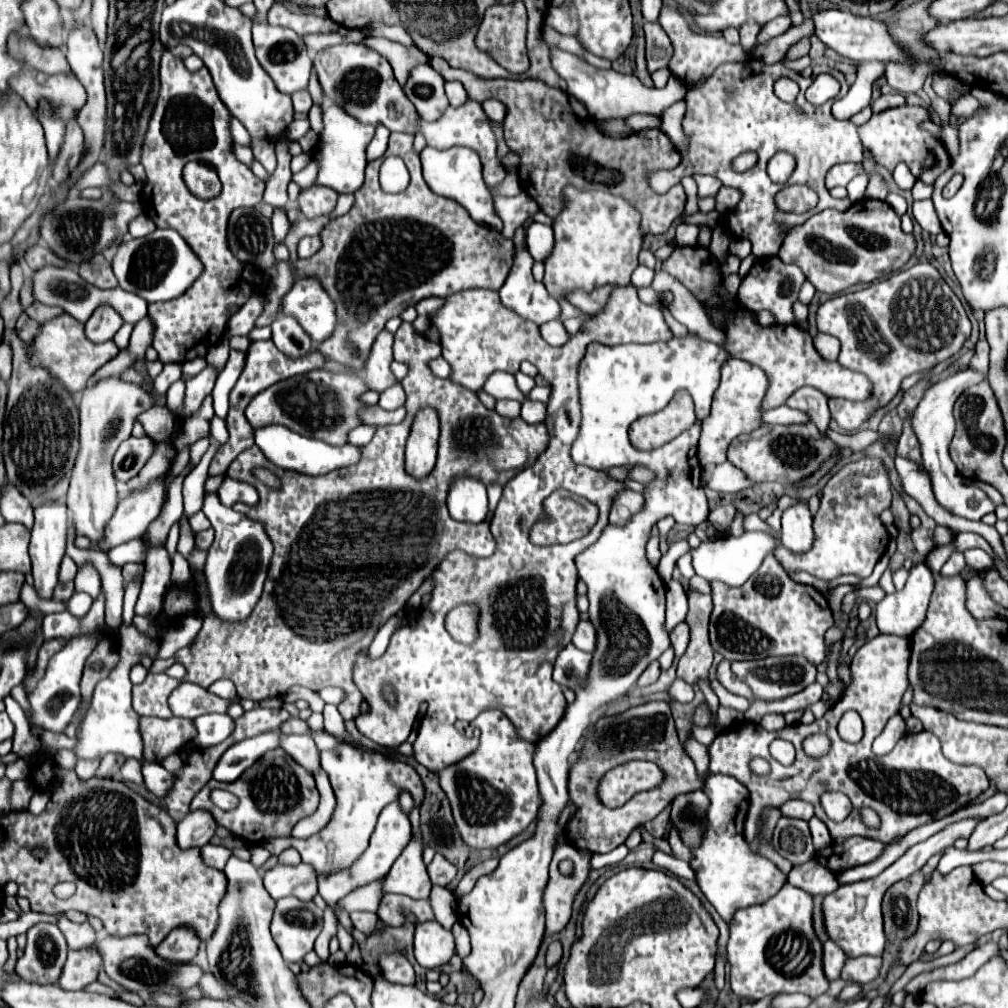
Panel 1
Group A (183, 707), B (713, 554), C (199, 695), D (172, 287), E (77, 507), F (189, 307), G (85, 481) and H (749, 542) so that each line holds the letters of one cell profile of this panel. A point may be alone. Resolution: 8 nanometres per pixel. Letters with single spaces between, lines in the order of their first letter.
A C
B H
D
E G
F

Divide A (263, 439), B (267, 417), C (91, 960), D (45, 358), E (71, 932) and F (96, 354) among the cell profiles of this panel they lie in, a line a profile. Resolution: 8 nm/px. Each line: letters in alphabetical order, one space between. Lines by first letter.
A
B
C
D F
E

